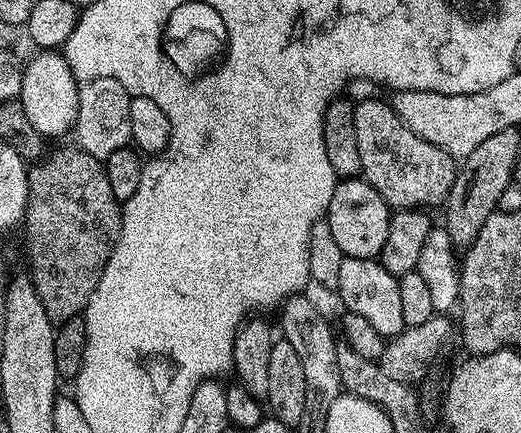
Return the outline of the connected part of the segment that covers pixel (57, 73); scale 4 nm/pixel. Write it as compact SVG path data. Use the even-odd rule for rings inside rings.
M59 51L36 52L36 57L31 62L28 60L23 67L23 82L17 100L25 111L25 119L29 119L33 127L37 127L44 139L70 134L79 114L80 82L75 81L70 63L61 54Z

